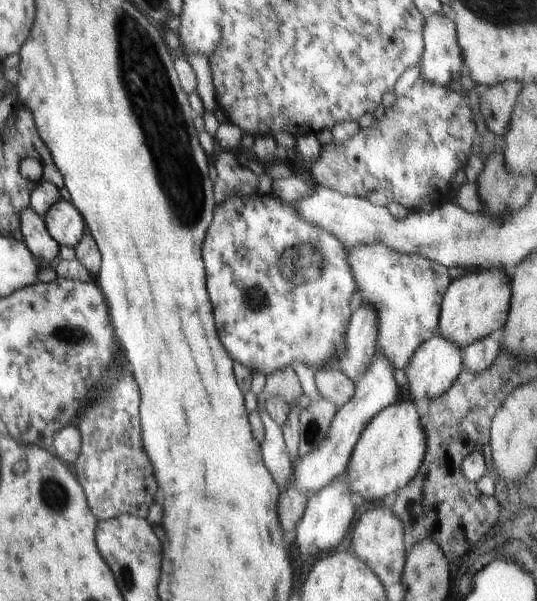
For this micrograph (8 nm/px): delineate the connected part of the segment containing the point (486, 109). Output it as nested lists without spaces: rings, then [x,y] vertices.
[[[506,81],[481,90],[479,110],[486,126],[499,137],[507,131],[521,88],[521,82]]]

